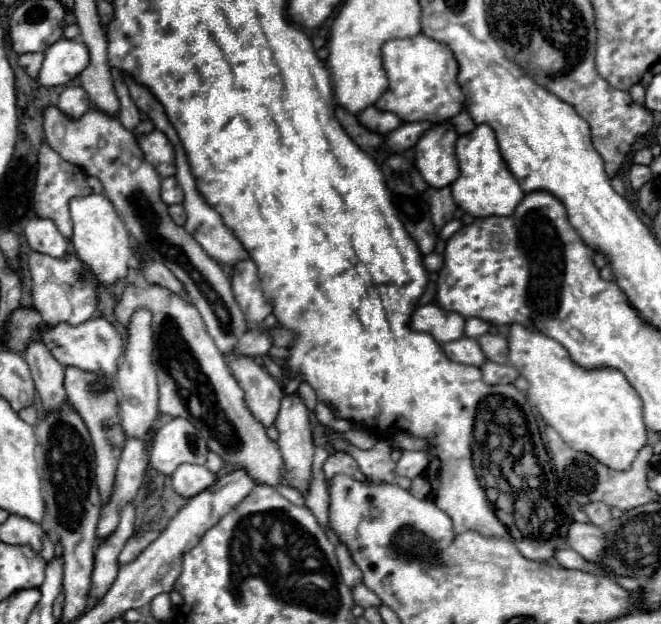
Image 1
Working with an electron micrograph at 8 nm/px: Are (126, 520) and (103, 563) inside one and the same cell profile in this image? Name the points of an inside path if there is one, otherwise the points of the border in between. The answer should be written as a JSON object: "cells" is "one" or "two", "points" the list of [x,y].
{"cells":"one","points":[[119,543]]}

